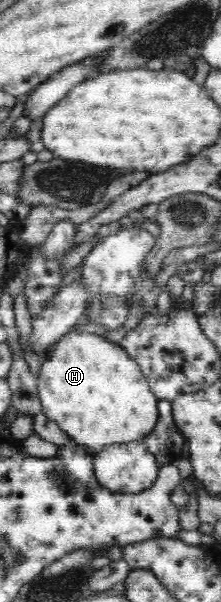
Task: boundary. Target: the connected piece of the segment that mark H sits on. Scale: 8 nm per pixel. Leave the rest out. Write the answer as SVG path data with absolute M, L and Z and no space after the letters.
M72 329L48 349L47 357L41 362L37 382L43 413L51 421L59 424L68 439L75 440L75 443L83 446L88 454L101 453L111 445L127 445L130 441L142 441L157 423L158 398L152 393L139 365L120 349L119 345L114 345L105 336L89 333L88 329Z

